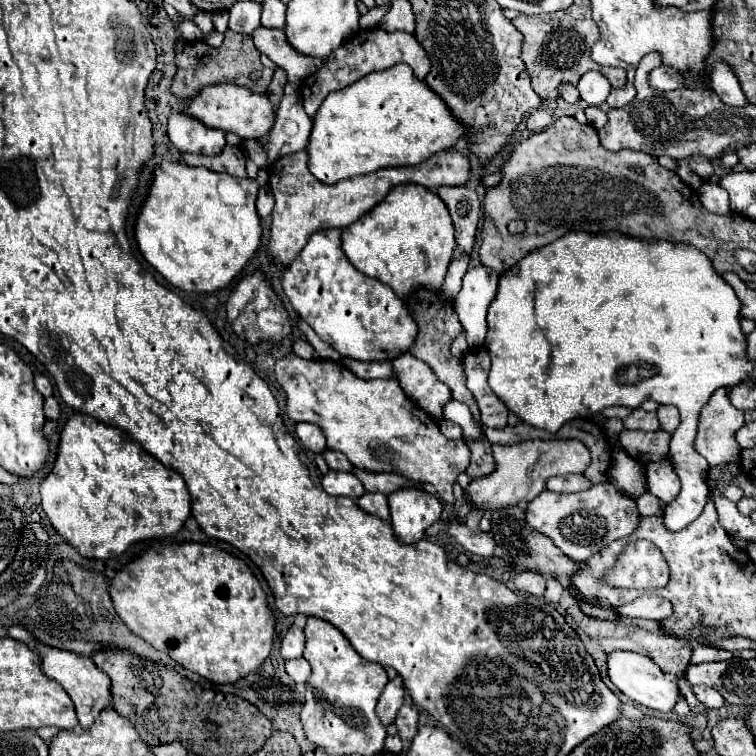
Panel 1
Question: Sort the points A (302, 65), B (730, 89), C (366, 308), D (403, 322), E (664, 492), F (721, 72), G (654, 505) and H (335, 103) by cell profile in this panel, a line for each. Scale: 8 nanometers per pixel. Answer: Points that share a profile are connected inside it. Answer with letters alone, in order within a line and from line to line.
A
B F
C D
E
G
H

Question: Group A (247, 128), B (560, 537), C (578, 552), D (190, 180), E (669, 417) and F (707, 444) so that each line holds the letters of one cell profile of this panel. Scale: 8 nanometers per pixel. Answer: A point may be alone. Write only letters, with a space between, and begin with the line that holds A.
A
B C
D
E
F

